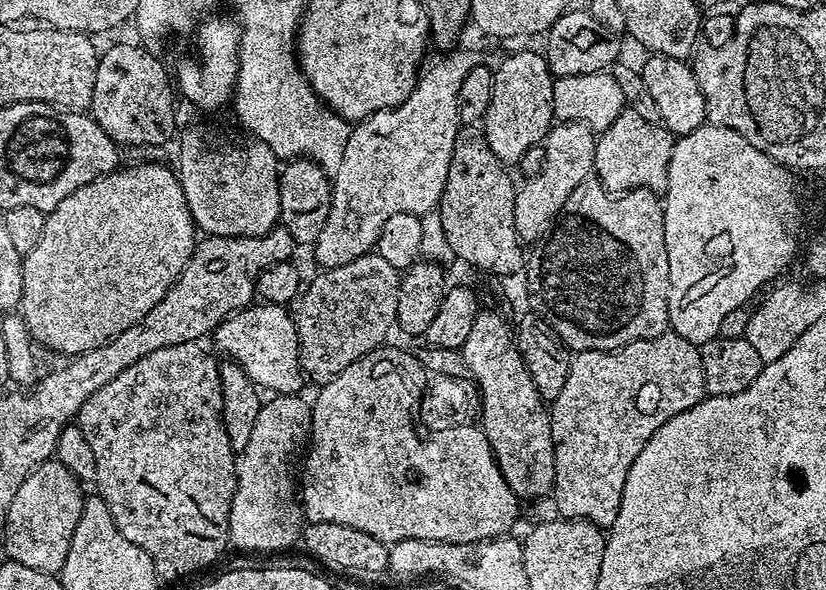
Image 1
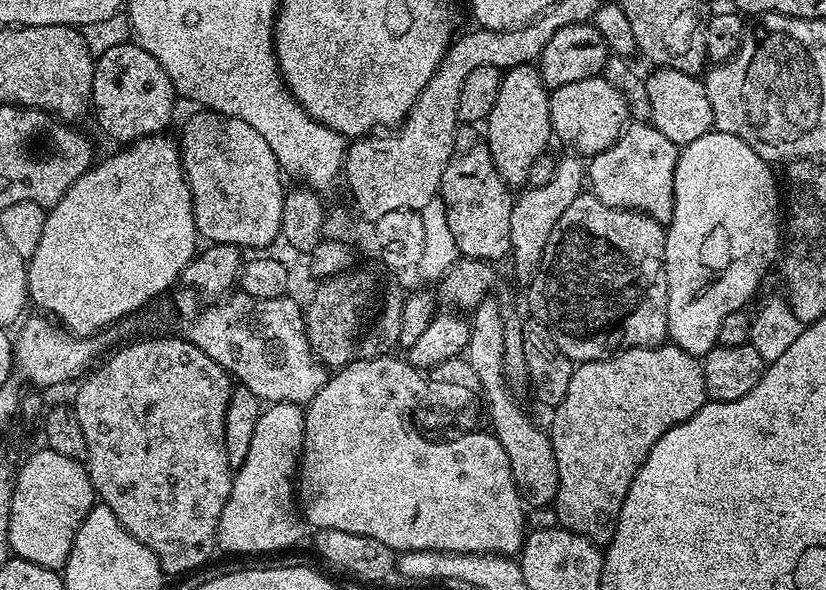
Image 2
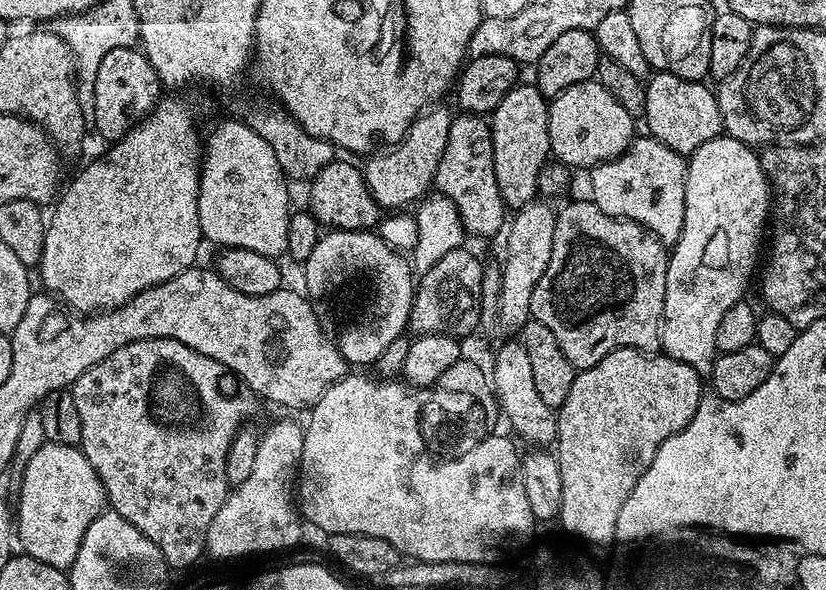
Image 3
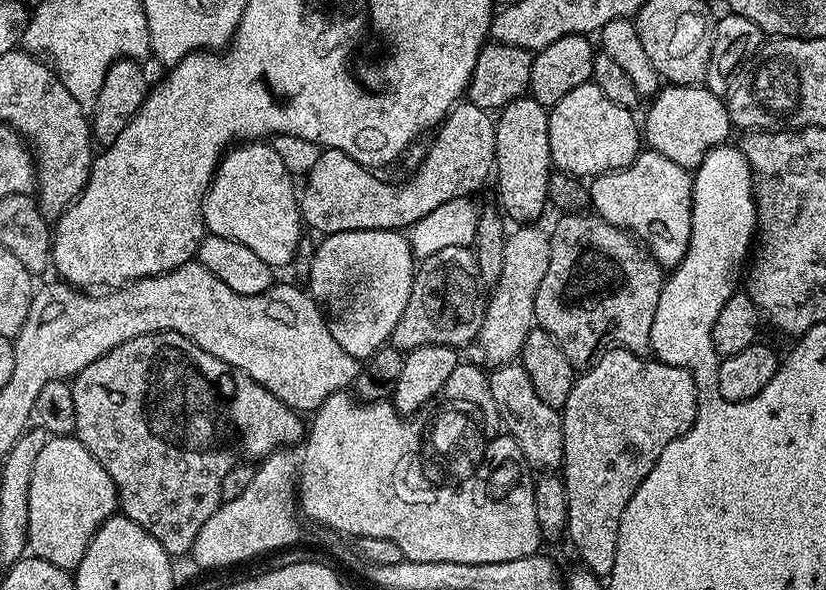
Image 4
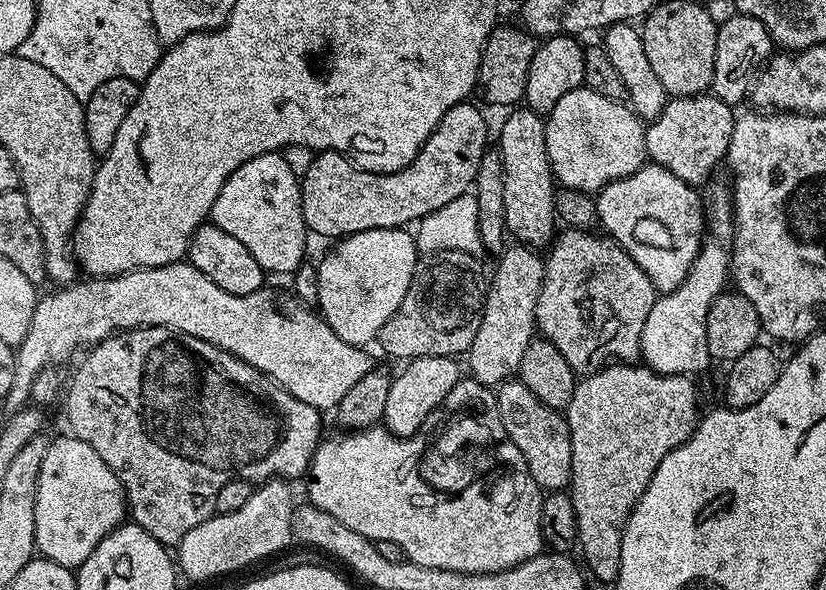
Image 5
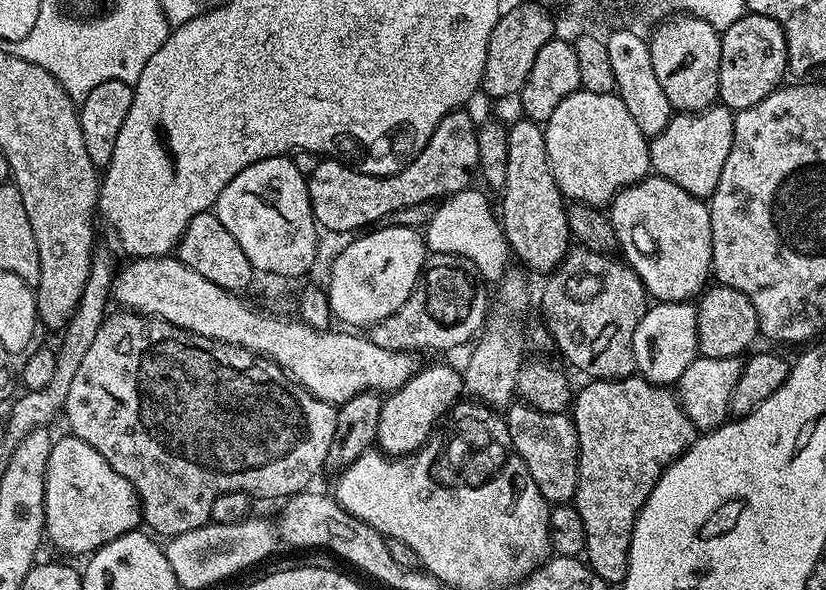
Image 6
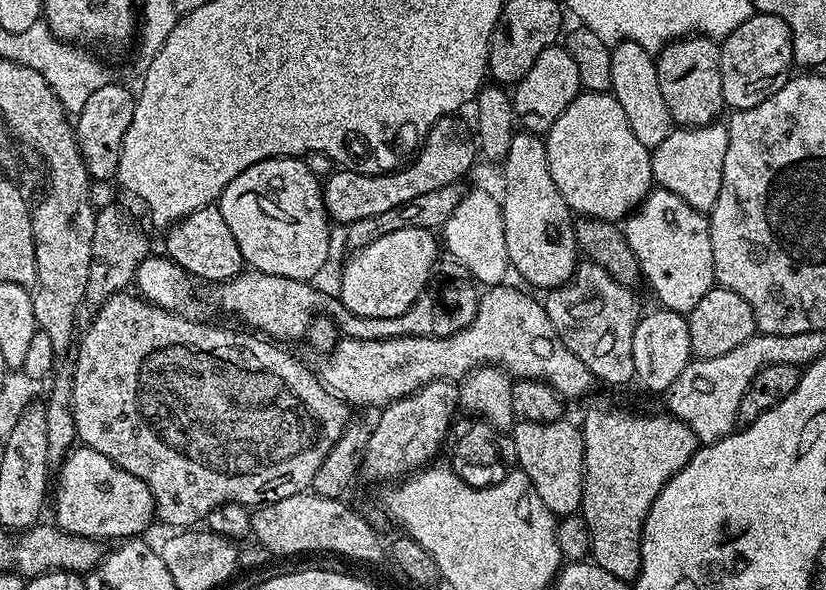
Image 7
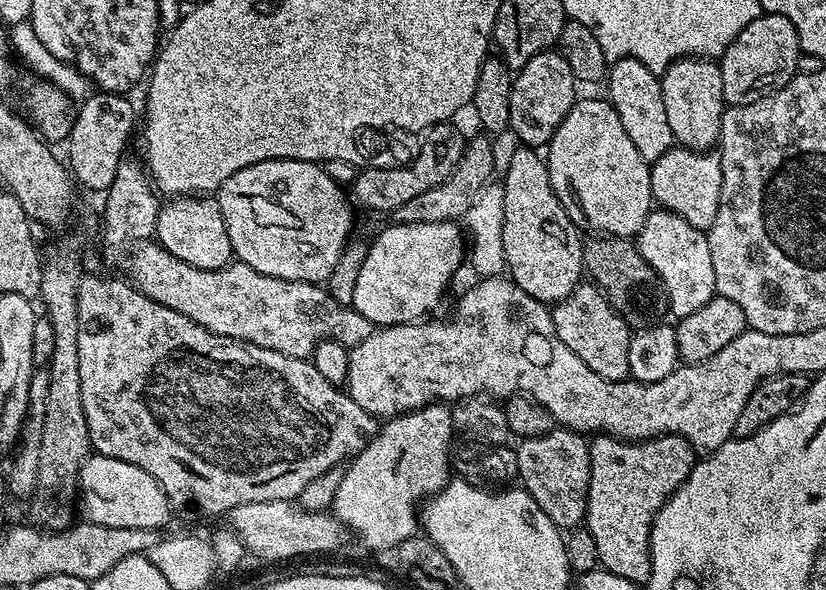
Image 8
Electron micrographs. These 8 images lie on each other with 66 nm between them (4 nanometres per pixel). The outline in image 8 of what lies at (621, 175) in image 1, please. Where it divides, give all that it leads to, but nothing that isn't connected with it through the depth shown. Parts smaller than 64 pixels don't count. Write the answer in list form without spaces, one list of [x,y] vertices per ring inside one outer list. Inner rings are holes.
[[[657,207],[642,226],[638,247],[642,258],[646,258],[653,270],[660,275],[666,305],[673,312],[673,317],[694,314],[694,310],[702,310],[702,306],[706,306],[706,302],[717,295],[714,261],[710,258],[710,242],[705,229],[690,226],[686,218]]]

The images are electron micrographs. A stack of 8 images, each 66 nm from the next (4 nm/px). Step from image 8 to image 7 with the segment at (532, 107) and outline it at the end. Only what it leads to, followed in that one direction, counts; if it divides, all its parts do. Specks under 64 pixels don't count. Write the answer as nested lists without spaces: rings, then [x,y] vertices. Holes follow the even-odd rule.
[[[553,46],[542,50],[530,70],[526,70],[526,78],[522,78],[514,86],[511,93],[512,111],[516,113],[519,127],[526,132],[547,134],[554,122],[574,102],[582,89],[578,78],[578,66],[574,66],[574,58],[570,58],[567,47]]]

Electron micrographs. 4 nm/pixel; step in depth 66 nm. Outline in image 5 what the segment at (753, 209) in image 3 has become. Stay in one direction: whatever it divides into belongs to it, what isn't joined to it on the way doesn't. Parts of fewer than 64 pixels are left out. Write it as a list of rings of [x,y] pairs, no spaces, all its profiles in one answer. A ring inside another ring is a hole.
[[[715,184],[711,185],[712,193],[706,196],[708,237],[704,241],[704,247],[700,249],[694,266],[690,266],[686,282],[682,282],[678,290],[657,295],[650,314],[646,314],[646,326],[642,326],[641,357],[653,365],[663,366],[667,371],[677,374],[704,372],[708,364],[710,365],[709,357],[698,347],[698,334],[706,330],[706,314],[714,298],[718,298],[721,292],[725,291],[730,280],[730,241],[734,227],[732,202],[729,189],[725,185],[723,188],[722,185]]]

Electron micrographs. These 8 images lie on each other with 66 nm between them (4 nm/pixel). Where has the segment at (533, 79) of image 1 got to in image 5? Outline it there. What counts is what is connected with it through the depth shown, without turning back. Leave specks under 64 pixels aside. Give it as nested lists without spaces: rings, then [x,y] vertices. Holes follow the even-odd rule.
[[[526,106],[517,107],[509,112],[512,113],[505,118],[504,125],[500,128],[500,145],[498,145],[504,167],[506,232],[513,241],[540,250],[543,249],[544,243],[547,245],[553,239],[558,228],[556,214],[558,185],[552,174],[550,158],[546,154],[545,117],[541,113],[530,111]]]

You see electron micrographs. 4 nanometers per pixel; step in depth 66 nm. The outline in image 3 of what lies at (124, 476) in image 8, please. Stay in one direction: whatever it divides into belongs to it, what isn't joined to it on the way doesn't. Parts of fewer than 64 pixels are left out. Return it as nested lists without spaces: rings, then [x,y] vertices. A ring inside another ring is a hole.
[[[44,444],[26,462],[20,480],[20,501],[14,504],[14,536],[22,547],[23,555],[38,558],[38,562],[46,562],[46,566],[71,569],[74,558],[78,558],[78,546],[82,546],[82,538],[86,538],[86,530],[90,522],[105,511],[106,497],[104,487],[86,454],[77,445],[62,446],[61,444]]]

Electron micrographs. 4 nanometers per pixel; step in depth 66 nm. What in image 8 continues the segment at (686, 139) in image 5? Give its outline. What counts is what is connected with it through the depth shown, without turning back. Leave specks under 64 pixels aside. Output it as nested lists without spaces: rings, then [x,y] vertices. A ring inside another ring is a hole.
[[[673,146],[662,158],[651,161],[650,186],[653,201],[667,212],[678,214],[690,226],[711,228],[718,214],[722,194],[722,162],[715,151],[695,152],[689,148]]]

